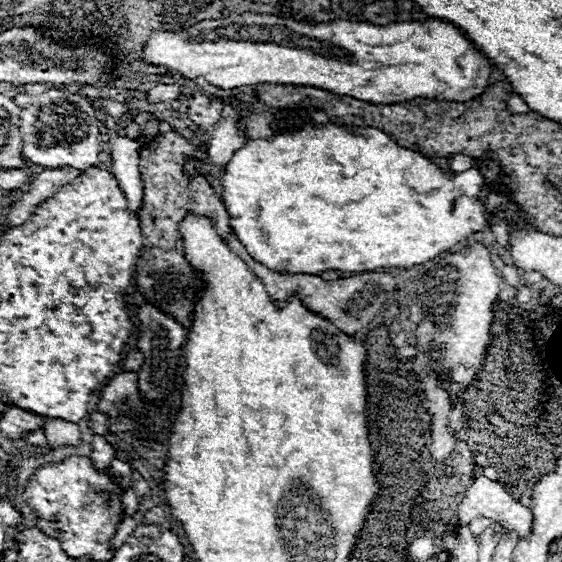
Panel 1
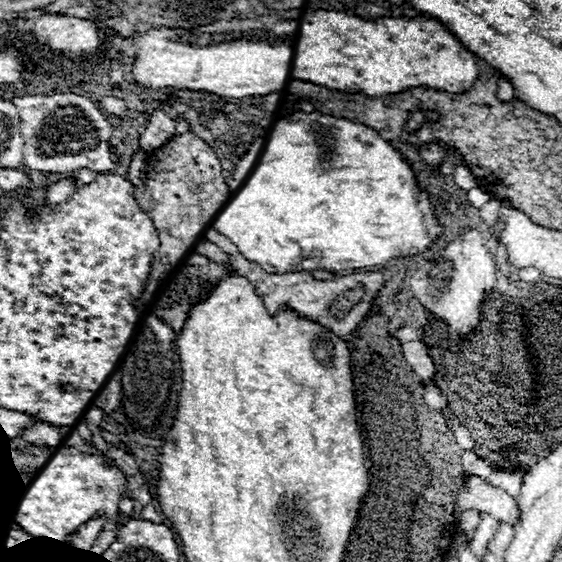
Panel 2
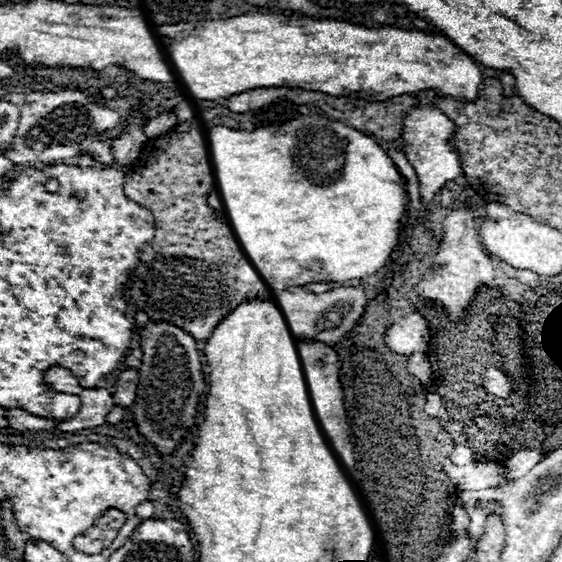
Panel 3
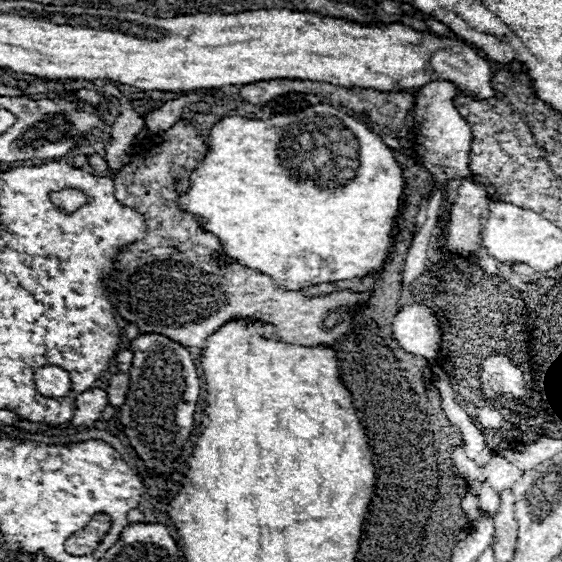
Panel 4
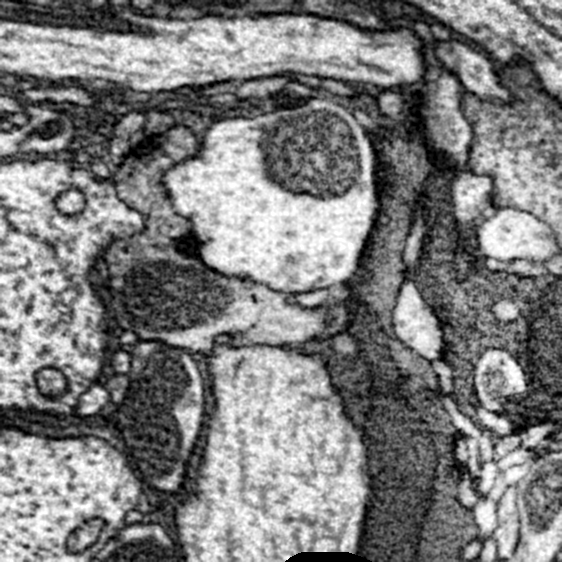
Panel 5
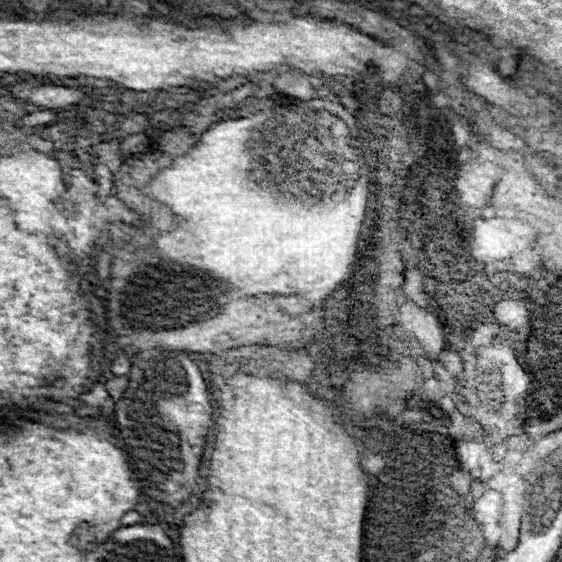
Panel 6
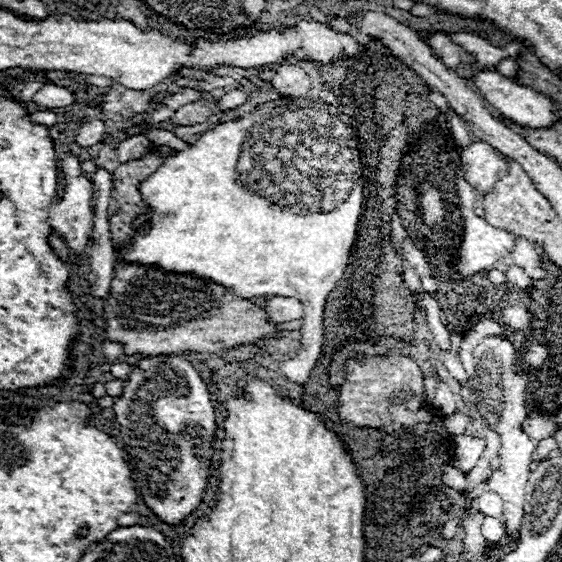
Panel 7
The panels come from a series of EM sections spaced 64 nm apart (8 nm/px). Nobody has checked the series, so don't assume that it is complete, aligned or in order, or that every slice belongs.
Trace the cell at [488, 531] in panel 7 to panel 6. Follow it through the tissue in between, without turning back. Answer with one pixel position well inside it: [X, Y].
[492, 533]

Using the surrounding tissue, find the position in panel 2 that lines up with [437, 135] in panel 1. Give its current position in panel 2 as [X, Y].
[429, 131]

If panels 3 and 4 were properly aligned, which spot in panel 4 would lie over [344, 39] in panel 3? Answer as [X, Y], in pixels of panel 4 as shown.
[352, 36]

